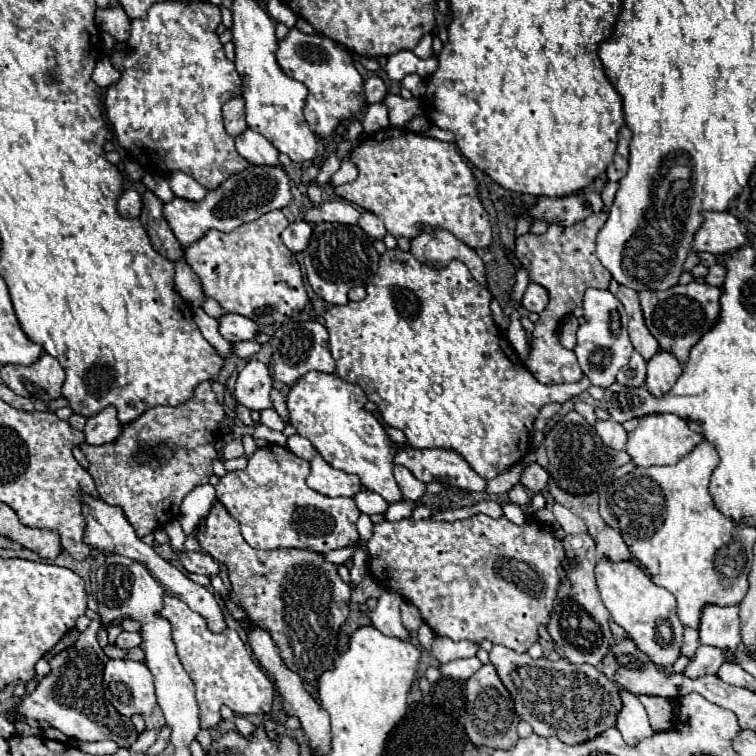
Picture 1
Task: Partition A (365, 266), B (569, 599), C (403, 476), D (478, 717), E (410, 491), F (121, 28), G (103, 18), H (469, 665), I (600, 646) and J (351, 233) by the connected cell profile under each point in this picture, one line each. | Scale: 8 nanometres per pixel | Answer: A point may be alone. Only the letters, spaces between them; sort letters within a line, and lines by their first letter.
A J
B I
C E
D
F G
H

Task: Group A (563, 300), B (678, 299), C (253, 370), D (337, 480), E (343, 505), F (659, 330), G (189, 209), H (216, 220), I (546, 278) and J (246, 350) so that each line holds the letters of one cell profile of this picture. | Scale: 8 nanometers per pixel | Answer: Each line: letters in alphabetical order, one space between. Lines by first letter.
A I
B F
C
D
E
G H
J

